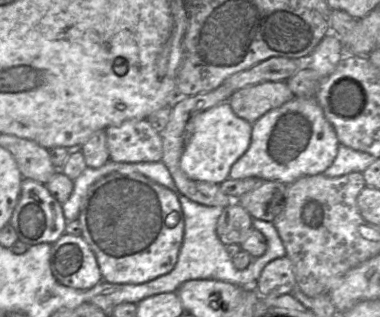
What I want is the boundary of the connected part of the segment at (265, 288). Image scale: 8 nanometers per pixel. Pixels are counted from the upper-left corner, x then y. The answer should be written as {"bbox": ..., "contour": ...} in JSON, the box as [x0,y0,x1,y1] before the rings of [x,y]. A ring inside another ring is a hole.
{"bbox":[255,256,295,296],"contour":[[[287,256],[269,262],[255,284],[260,296],[292,294],[295,287],[293,266]]]}

